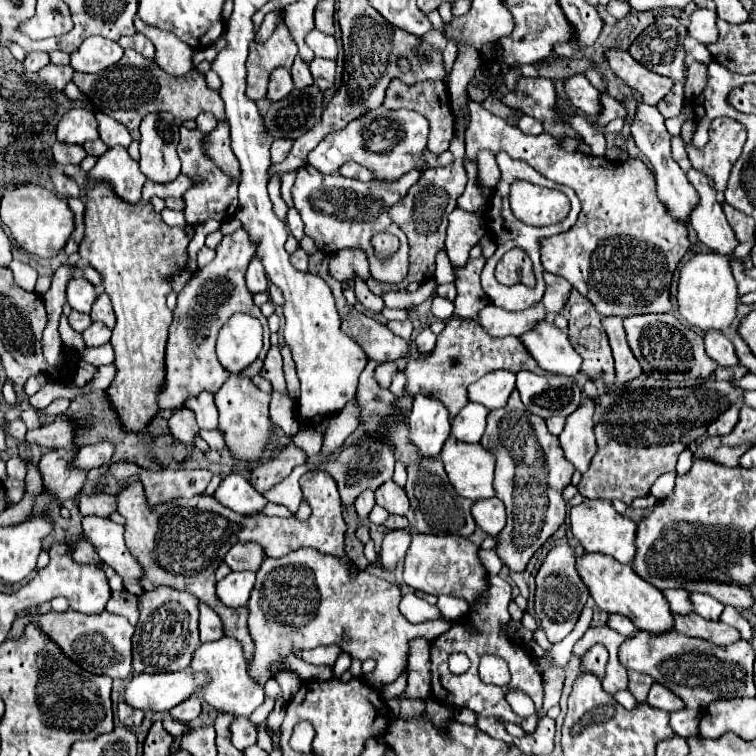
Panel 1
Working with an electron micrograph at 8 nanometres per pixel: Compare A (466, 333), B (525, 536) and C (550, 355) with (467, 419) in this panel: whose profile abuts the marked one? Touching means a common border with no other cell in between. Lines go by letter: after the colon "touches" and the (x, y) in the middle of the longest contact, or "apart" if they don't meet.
A: touches (460, 410)
B: touches (485, 426)
C: apart

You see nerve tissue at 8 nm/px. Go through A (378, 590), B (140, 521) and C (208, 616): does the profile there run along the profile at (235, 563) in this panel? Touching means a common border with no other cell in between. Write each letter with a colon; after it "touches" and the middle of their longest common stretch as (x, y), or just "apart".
A: touches (260, 563)
B: touches (245, 541)
C: apart

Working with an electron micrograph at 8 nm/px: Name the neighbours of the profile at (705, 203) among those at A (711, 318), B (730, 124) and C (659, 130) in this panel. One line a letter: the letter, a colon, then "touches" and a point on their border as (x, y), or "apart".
A: touches (718, 252)
B: touches (709, 175)
C: touches (696, 194)

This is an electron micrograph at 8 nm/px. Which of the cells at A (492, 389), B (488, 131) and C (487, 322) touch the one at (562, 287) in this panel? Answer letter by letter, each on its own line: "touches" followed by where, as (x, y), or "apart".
A: apart
B: touches (561, 276)
C: touches (543, 305)

